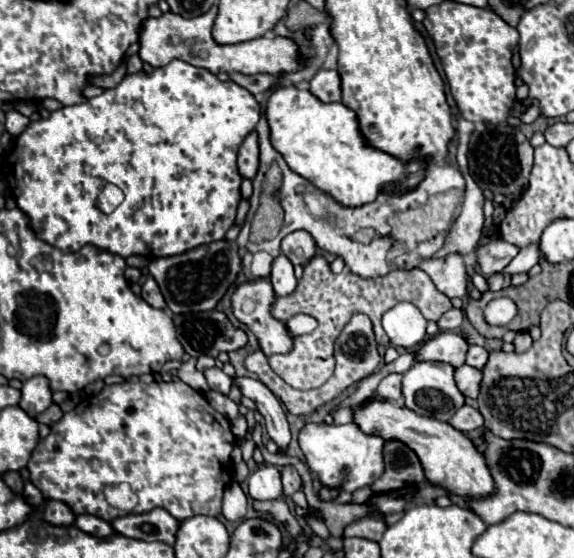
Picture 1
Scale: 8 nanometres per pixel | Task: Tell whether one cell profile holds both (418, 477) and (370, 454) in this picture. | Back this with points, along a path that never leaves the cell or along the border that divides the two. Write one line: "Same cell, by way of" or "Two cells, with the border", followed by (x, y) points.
Two cells, with the border (351, 493), (354, 492), (354, 490), (359, 490), (360, 488), (363, 488), (364, 486), (372, 485), (383, 474), (384, 461), (382, 450), (385, 441)

